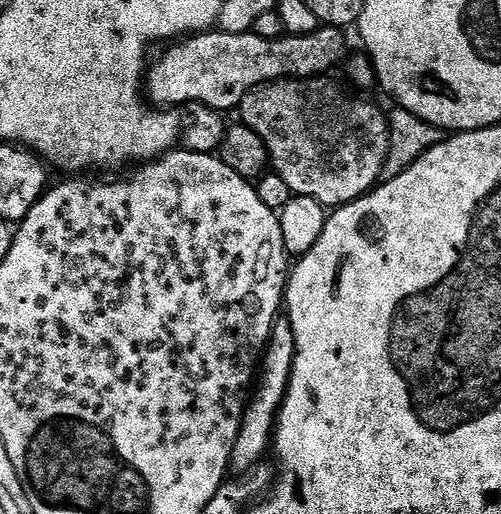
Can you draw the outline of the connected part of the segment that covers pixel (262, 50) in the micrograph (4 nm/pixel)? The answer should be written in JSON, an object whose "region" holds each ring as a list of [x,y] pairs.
{"region":[[[322,26],[306,36],[284,35],[278,40],[259,38],[253,32],[243,34],[227,34],[220,30],[210,30],[200,34],[194,34],[188,38],[178,39],[170,43],[169,48],[157,61],[150,63],[147,68],[147,96],[154,105],[169,110],[178,104],[205,104],[209,108],[215,108],[218,112],[228,113],[228,108],[236,109],[241,99],[254,88],[260,88],[262,84],[271,84],[274,80],[286,78],[321,78],[329,72],[337,63],[346,59],[345,35],[342,29],[332,26]]]}

